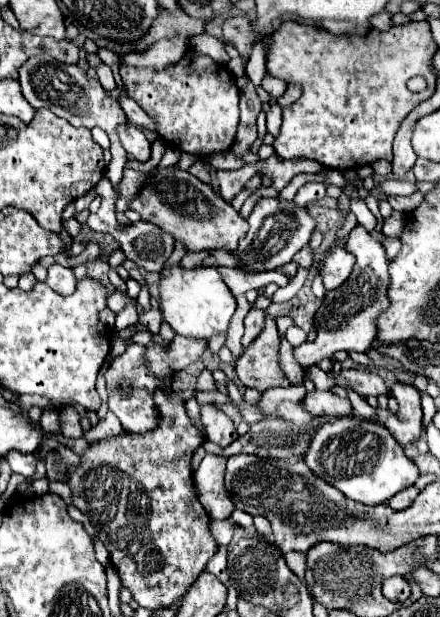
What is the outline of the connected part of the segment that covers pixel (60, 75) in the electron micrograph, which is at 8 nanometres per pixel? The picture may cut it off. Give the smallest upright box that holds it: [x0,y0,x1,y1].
[19,55,127,191]

